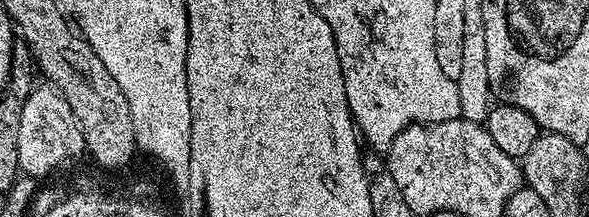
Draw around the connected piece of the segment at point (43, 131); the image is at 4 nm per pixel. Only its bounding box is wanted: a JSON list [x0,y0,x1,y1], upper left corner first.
[18,84,85,178]

